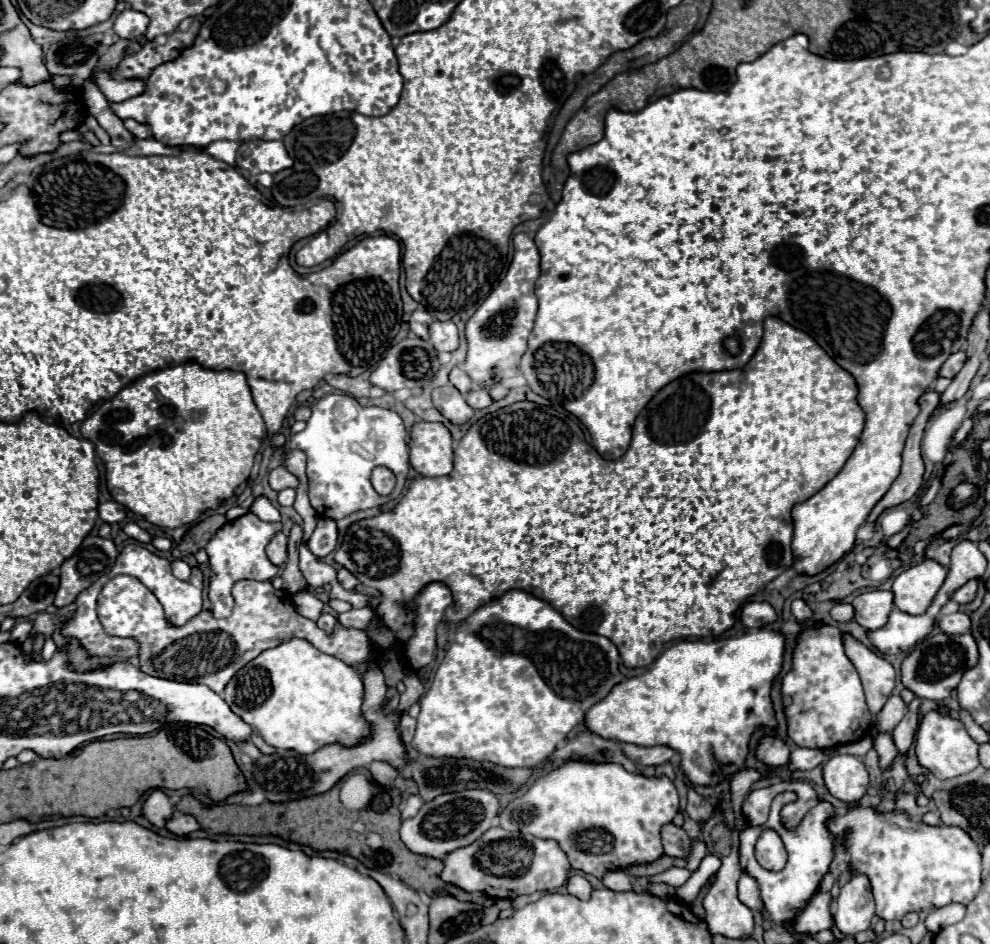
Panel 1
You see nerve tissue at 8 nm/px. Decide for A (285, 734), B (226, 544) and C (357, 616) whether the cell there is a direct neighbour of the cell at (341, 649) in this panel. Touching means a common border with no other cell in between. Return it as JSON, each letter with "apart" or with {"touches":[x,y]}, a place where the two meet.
{"A":{"touches":[286,641]},"B":{"touches":[233,596]},"C":{"touches":[351,627]}}

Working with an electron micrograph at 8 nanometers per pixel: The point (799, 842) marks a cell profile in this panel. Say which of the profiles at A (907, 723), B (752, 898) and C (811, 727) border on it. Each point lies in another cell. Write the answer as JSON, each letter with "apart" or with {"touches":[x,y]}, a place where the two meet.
{"A":"apart","B":{"touches":[759,890]},"C":"apart"}

